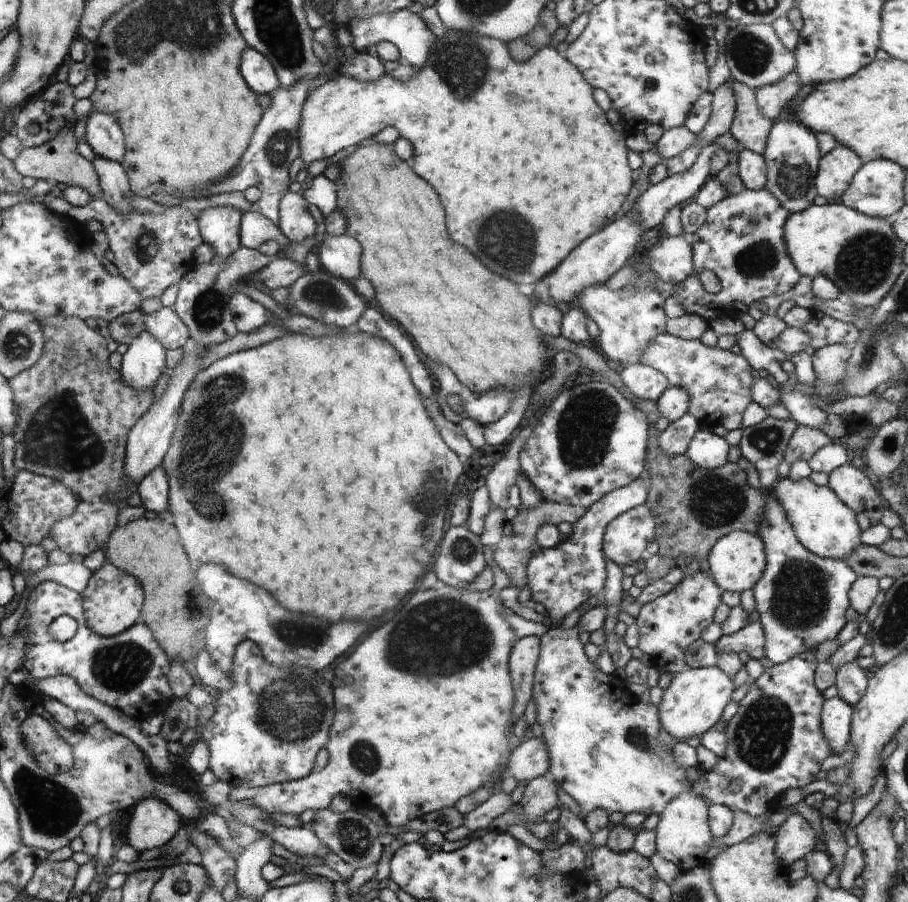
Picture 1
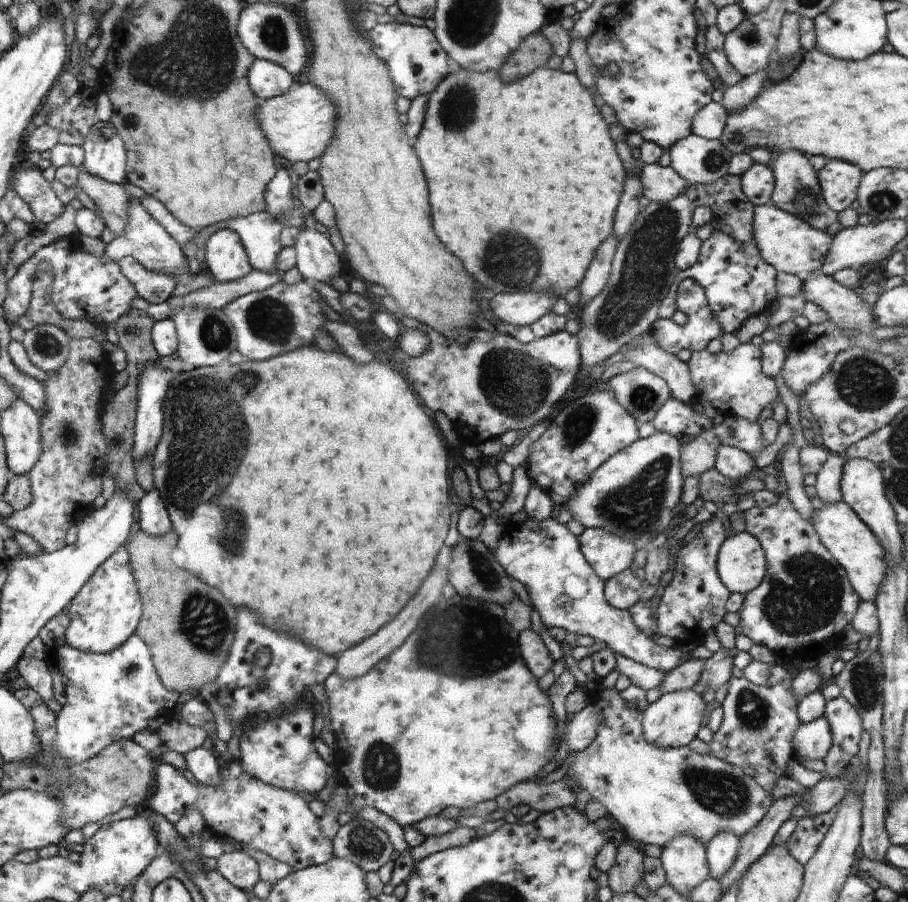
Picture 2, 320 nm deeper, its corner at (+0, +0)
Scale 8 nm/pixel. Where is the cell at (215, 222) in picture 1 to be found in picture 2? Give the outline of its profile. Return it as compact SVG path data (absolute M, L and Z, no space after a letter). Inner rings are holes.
M230 229L212 231L205 243L205 261L217 281L244 279L254 269L241 237Z

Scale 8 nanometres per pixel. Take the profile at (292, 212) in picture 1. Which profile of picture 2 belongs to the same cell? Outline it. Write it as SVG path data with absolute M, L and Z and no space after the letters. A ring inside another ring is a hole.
M302 225L293 246L304 280L330 284L342 275L342 262L326 235Z

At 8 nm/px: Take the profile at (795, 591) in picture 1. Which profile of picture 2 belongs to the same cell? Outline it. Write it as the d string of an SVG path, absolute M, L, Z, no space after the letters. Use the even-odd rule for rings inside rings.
M782 489L776 504L766 507L752 507L745 513L746 531L758 539L765 552L767 569L762 582L750 592L740 609L740 626L743 634L754 643L768 647L779 659L800 657L806 652L812 656L826 652L826 644L835 636L842 637L844 628L851 623L858 605L862 601L854 592L847 572L838 564L830 551L820 542L814 525L795 509Z

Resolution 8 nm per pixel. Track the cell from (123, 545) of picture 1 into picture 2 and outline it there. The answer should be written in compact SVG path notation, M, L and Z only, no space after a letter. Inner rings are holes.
M135 528L125 546L130 553L132 574L143 606L136 634L146 640L150 648L154 648L153 664L158 664L158 672L162 672L165 687L181 695L184 692L202 690L205 685L217 680L223 665L229 659L235 639L236 610L216 588L210 588L193 573L178 567L172 561L172 550L176 548L177 540L178 535L174 530L164 536L153 537Z

